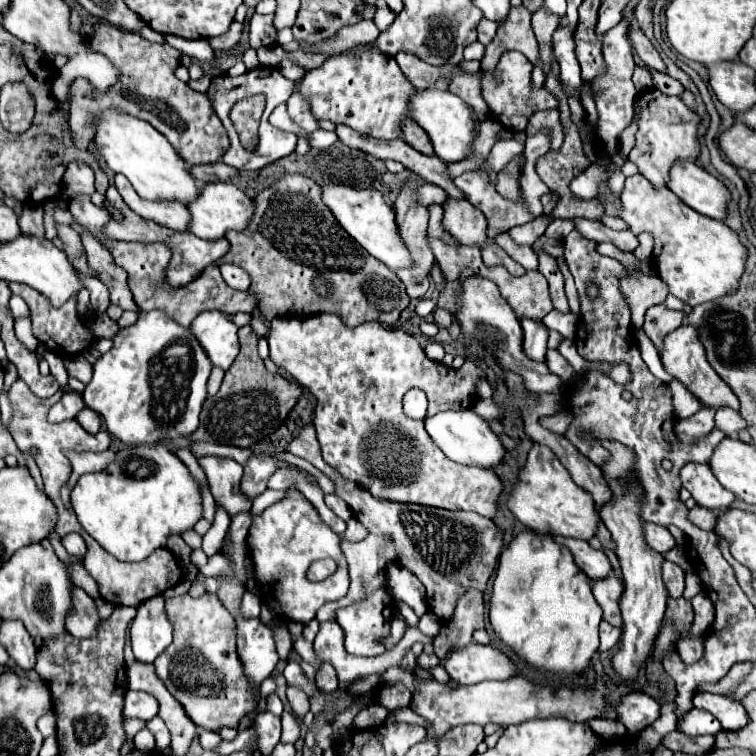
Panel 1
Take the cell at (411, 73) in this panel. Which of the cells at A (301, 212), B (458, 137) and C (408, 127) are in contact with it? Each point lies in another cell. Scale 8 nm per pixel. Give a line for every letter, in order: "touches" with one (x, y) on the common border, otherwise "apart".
A: apart
B: touches (426, 88)
C: apart

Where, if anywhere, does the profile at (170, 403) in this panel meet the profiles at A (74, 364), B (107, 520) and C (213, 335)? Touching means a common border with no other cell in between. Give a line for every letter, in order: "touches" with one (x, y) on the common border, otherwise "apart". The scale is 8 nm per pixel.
A: touches (91, 374)
B: touches (143, 444)
C: touches (202, 346)

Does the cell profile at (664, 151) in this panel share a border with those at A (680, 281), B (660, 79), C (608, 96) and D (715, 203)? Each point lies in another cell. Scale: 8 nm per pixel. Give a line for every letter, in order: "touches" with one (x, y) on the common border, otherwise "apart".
A: touches (651, 182)
B: touches (665, 94)
C: touches (634, 104)
D: touches (674, 163)

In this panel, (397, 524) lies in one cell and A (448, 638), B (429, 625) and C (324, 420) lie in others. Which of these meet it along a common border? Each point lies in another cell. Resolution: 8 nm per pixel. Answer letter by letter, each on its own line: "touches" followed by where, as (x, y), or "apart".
A: touches (458, 599)
B: touches (435, 615)
C: touches (384, 499)

